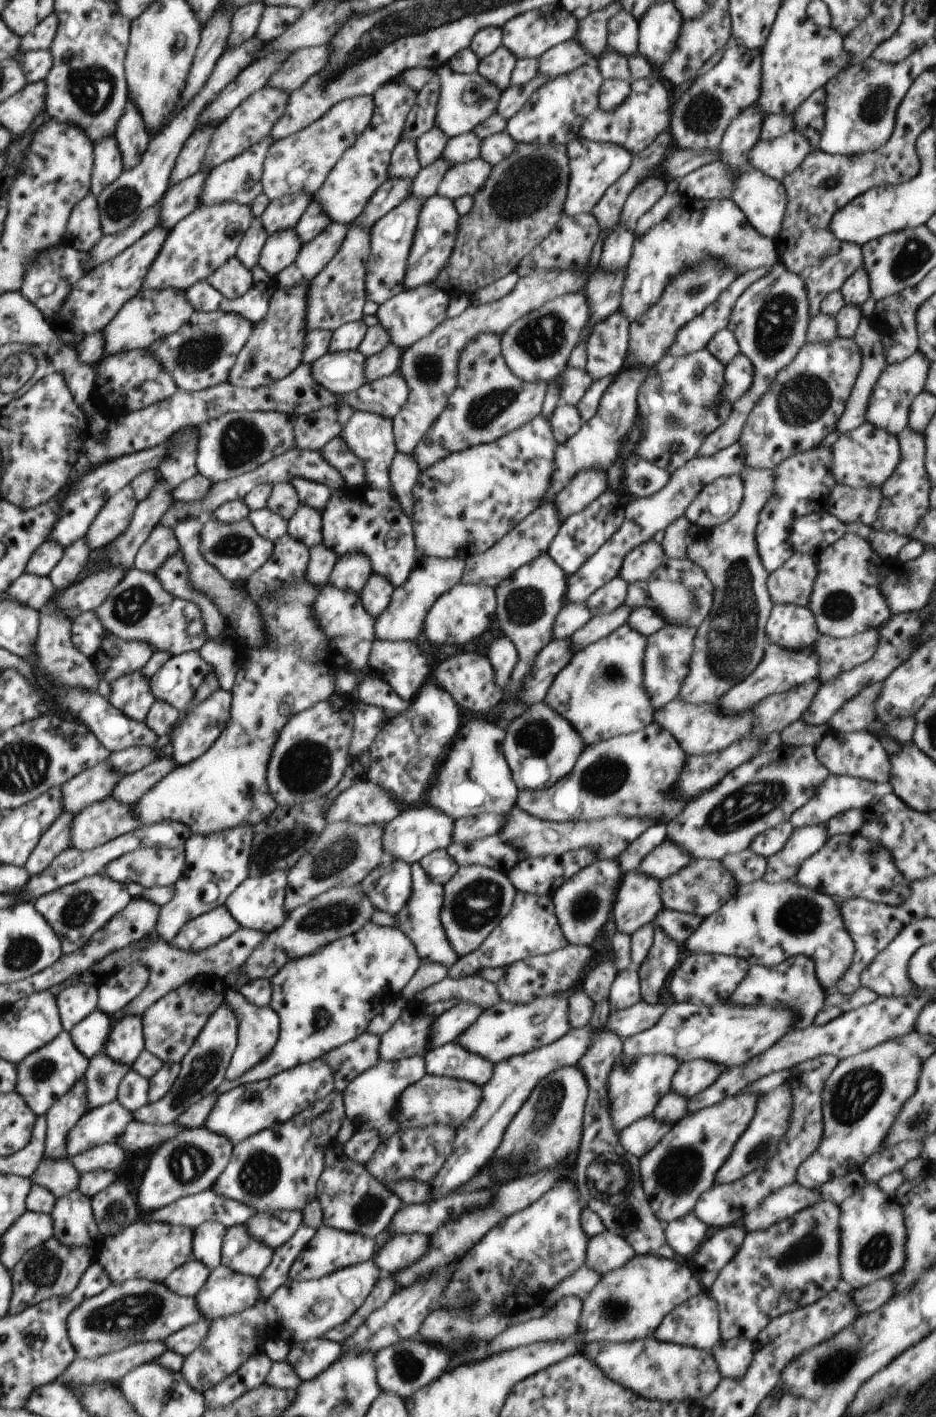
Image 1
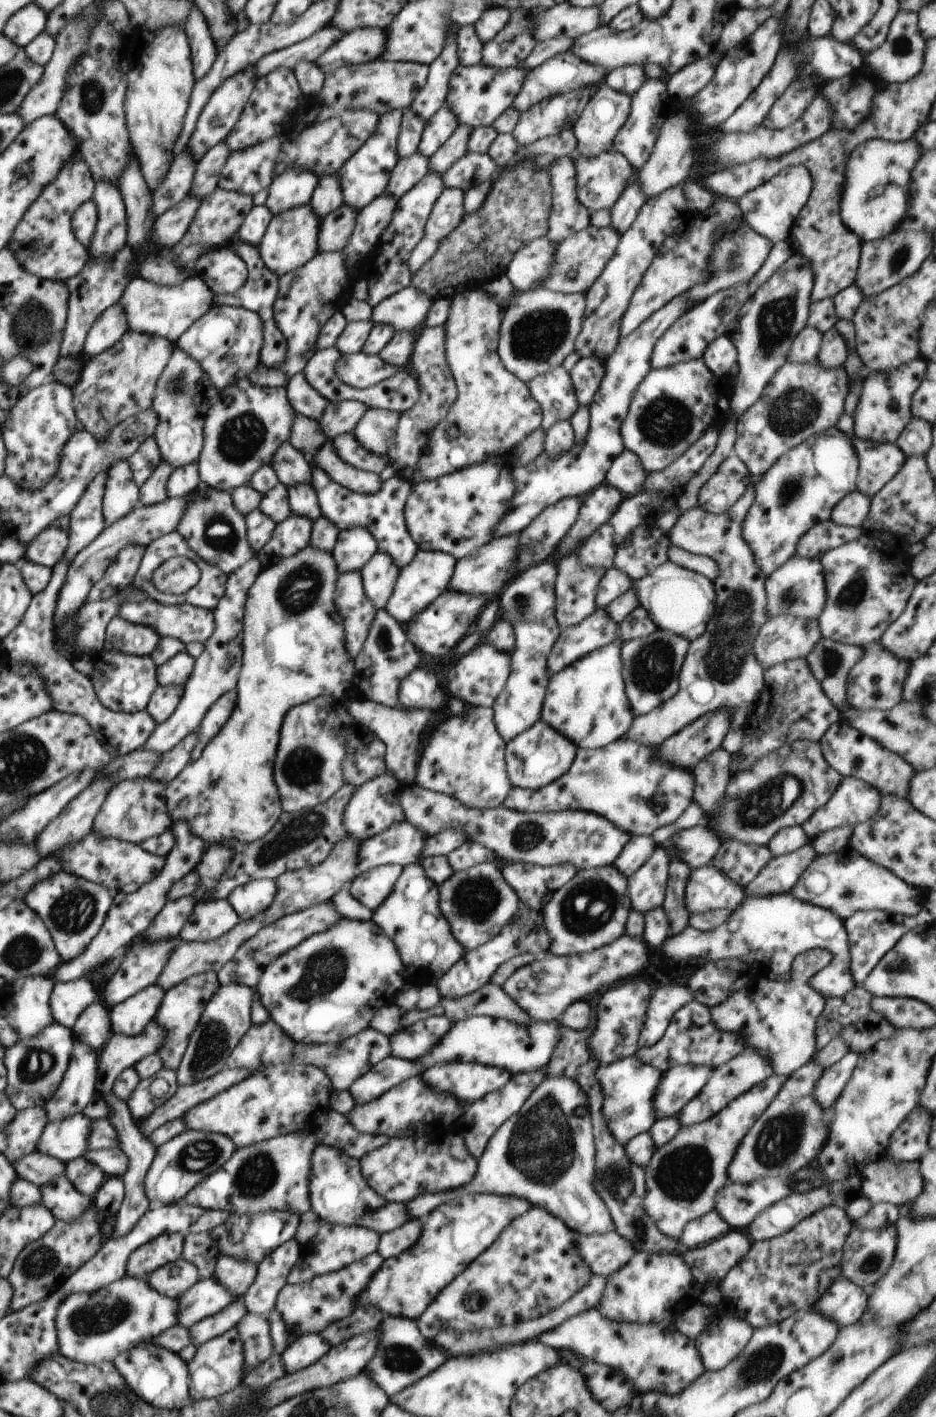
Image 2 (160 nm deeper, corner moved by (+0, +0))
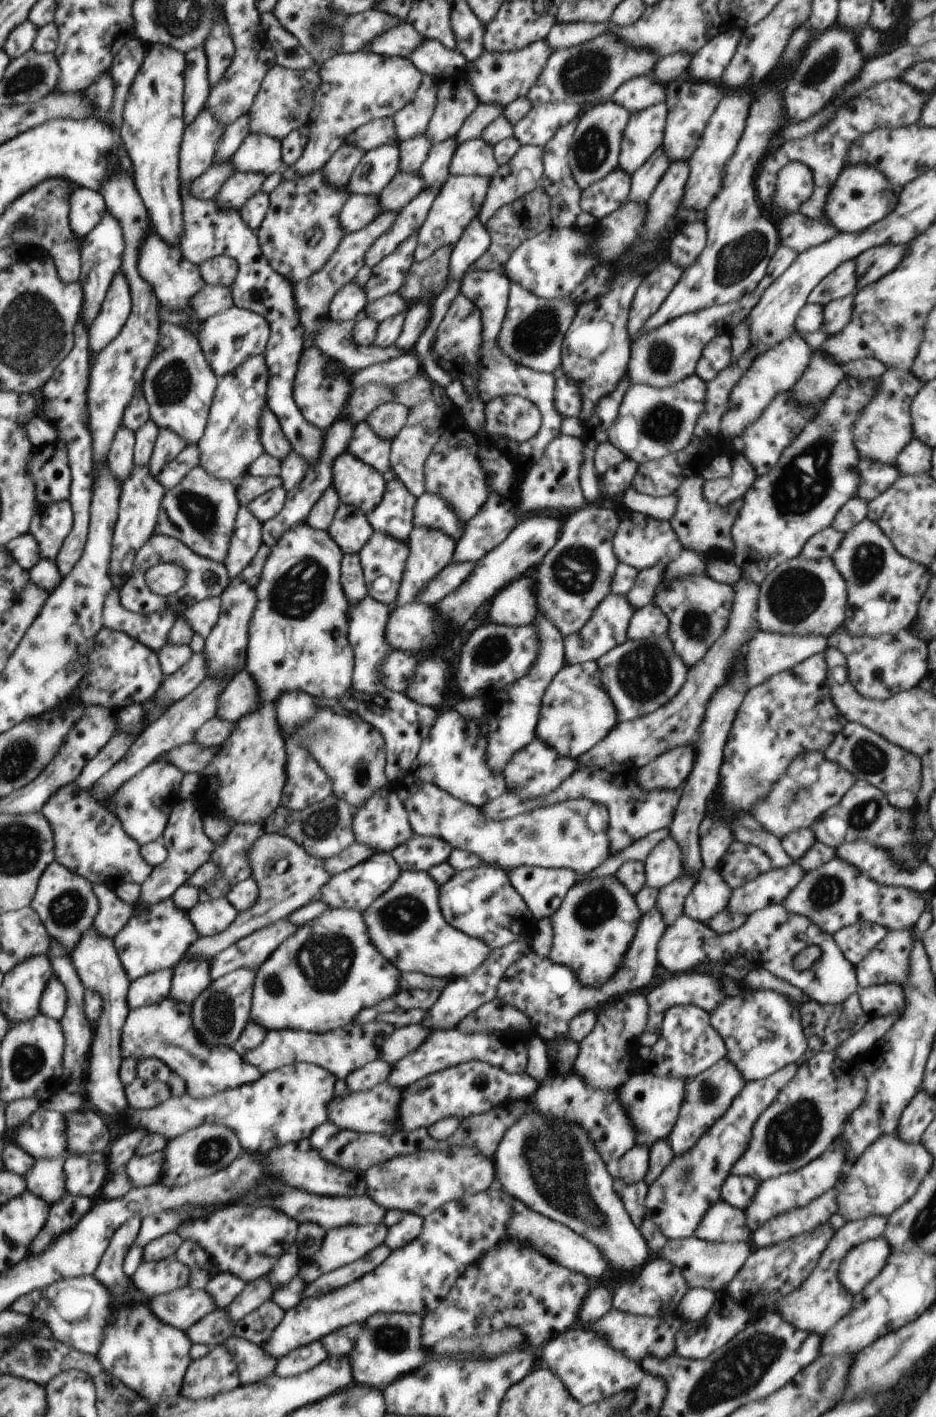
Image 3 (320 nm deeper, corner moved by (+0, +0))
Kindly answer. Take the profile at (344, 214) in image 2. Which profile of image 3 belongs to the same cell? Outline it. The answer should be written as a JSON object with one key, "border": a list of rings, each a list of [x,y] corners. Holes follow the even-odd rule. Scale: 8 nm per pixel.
{"border":[[[353,194],[344,200],[344,206],[340,210],[340,228],[344,230],[344,234],[358,232],[365,228],[375,220],[382,210],[380,210],[380,202],[378,195],[374,194]]]}

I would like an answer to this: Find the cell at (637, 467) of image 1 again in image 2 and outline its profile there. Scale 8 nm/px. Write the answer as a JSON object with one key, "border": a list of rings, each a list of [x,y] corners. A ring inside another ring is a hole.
{"border":[[[624,449],[613,458],[605,479],[612,486],[618,487],[625,496],[632,496],[640,492],[647,474],[638,456]]]}

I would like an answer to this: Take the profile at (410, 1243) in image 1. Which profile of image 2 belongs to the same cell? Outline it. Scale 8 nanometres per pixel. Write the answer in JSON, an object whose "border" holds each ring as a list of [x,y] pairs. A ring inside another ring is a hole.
{"border":[[[408,1219],[398,1228],[380,1235],[377,1251],[384,1260],[397,1257],[401,1252],[415,1245],[415,1242],[420,1238],[422,1227],[422,1220]]]}

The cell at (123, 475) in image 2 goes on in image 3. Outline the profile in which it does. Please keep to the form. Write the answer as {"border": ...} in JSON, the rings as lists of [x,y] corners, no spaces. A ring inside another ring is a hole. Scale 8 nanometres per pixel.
{"border":[[[118,426],[116,436],[112,440],[112,448],[110,448],[107,462],[108,468],[110,468],[110,474],[114,474],[118,478],[120,486],[132,474],[132,468],[134,468],[134,444],[135,432],[128,430],[126,426]]]}

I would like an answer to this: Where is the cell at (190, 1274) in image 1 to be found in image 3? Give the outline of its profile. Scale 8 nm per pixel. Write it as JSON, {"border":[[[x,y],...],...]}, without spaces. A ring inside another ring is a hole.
{"border":[[[173,1255],[160,1262],[142,1262],[131,1282],[146,1296],[154,1297],[188,1286],[190,1270]]]}

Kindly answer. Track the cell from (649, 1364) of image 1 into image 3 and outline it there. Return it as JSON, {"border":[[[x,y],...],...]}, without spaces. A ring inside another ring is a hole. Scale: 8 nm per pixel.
{"border":[[[610,1310],[598,1324],[594,1324],[594,1332],[604,1336],[610,1346],[614,1346],[616,1350],[624,1352],[628,1358],[640,1362],[646,1354],[654,1354],[658,1358],[664,1358],[668,1354],[672,1354],[674,1350],[674,1324],[668,1324],[664,1318],[644,1318],[644,1316],[634,1316],[634,1314],[624,1314],[620,1310]]]}

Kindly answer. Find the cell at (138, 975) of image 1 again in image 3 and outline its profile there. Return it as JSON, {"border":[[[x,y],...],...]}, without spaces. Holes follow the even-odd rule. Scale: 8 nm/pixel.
{"border":[[[170,897],[160,904],[136,908],[134,916],[130,916],[130,922],[120,930],[120,934],[116,934],[113,942],[128,980],[136,982],[146,974],[175,968],[184,956],[184,952],[198,938],[196,928],[190,924],[188,911],[178,908]]]}

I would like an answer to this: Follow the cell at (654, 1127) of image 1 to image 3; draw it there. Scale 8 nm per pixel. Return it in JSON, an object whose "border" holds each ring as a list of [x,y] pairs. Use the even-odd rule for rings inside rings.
{"border":[[[638,1144],[632,1150],[628,1150],[618,1162],[618,1182],[634,1184],[641,1182],[648,1174],[650,1164],[650,1146]]]}

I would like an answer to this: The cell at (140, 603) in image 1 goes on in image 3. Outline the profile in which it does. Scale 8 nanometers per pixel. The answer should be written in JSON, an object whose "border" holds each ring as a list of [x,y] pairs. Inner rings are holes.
{"border":[[[221,598],[202,600],[183,610],[182,614],[194,634],[206,639],[214,629],[220,615]]]}

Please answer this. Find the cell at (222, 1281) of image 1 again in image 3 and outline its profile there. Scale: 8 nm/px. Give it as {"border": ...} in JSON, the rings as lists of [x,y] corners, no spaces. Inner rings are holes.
{"border":[[[188,1286],[174,1292],[148,1297],[149,1310],[161,1321],[186,1331],[218,1306],[205,1289]]]}

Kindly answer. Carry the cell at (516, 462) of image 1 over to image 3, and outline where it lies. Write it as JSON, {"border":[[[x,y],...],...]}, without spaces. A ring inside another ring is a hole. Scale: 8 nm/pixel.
{"border":[[[424,492],[416,497],[414,504],[414,518],[412,518],[413,528],[434,528],[442,530],[448,536],[454,536],[455,542],[460,542],[460,536],[464,534],[462,528],[466,528],[466,523],[458,520],[458,514],[450,508],[446,502],[448,498],[432,492]]]}

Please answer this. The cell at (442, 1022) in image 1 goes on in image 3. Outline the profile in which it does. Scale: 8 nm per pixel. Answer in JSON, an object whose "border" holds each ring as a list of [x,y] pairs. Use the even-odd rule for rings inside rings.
{"border":[[[422,1024],[406,1025],[395,1029],[382,1044],[380,1059],[388,1064],[400,1062],[402,1058],[406,1058],[410,1052],[414,1052],[420,1044],[423,1044],[430,1033],[430,1028],[426,1028]]]}

